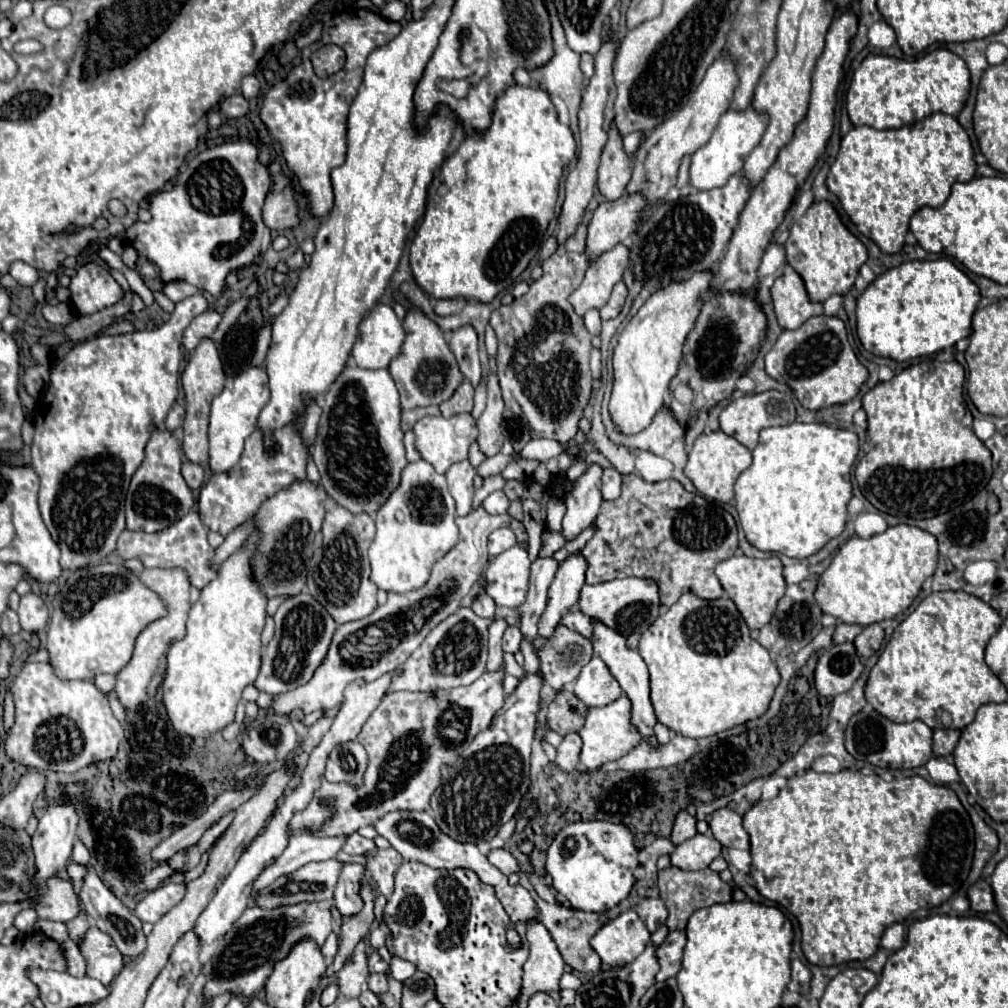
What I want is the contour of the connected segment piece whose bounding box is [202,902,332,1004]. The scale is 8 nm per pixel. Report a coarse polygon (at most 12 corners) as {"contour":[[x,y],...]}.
{"contour":[[316,902],[248,906],[204,964],[202,998],[254,998],[300,940],[322,948]]}

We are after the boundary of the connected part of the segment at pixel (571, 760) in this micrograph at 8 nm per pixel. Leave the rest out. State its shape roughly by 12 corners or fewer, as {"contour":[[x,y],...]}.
{"contour":[[566,734],[558,746],[556,764],[574,772],[580,764],[582,740]]}

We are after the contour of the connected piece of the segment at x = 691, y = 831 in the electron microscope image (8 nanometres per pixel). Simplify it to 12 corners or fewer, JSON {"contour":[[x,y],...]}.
{"contour":[[678,812],[672,844],[678,846],[696,836],[696,818]]}

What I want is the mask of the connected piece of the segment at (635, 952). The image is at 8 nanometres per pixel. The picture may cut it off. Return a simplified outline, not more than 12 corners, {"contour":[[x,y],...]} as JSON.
{"contour":[[634,910],[590,940],[604,964],[624,966],[644,952],[650,932]]}

